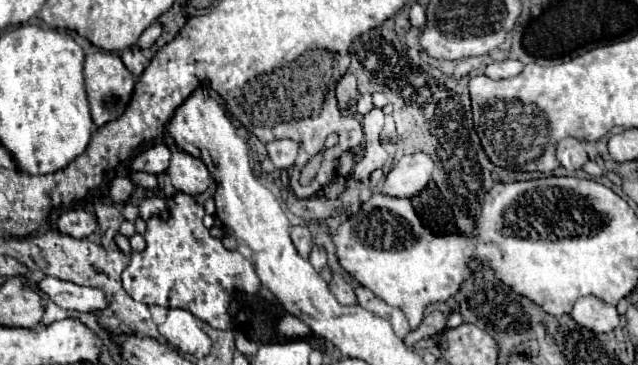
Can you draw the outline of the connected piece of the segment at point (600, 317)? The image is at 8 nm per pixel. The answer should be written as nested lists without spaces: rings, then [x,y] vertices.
[[[593,296],[581,298],[573,306],[571,316],[573,316],[573,320],[577,320],[577,324],[593,330],[595,334],[611,332],[619,324],[617,308],[607,304],[607,302],[603,302],[603,300],[597,300]]]

